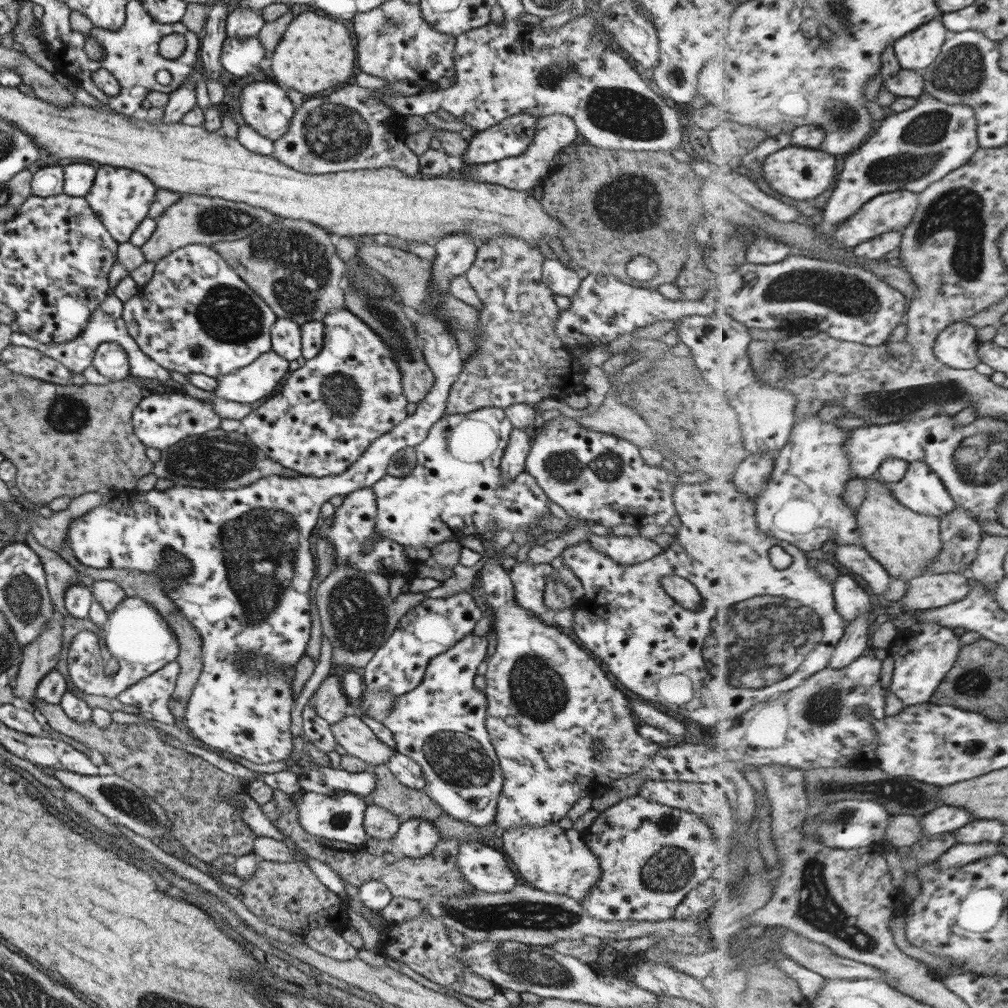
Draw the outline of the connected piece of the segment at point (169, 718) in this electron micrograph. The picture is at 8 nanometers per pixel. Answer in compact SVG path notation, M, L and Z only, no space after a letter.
M175 661L170 662L120 692L117 699L130 706L141 718L175 724L174 715L169 709L169 700L179 673L179 665Z

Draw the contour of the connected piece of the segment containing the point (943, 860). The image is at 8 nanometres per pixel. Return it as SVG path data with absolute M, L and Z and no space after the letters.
M983 842L982 844L958 843L937 860L939 868L941 870L959 868L968 863L997 855L1000 852L998 847L1000 844L1001 842Z

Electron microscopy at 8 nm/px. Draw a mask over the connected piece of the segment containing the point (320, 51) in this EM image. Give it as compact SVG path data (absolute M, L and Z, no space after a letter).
M300 8L285 30L271 55L269 78L284 88L296 90L305 97L320 95L324 90L348 83L354 74L356 52L346 27L332 17L320 16Z

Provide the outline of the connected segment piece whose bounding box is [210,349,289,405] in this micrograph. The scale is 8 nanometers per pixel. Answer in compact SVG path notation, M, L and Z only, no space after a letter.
M274 349L269 350L248 366L232 374L218 376L217 389L210 392L223 399L250 405L256 400L268 398L278 388L288 374L288 363L289 360L274 352Z

